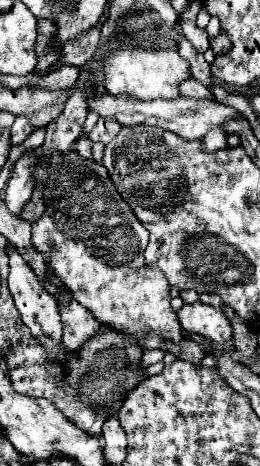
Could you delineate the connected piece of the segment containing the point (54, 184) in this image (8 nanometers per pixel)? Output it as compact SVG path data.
M68 152L68 156L52 156L52 168L44 168L38 164L34 168L34 178L36 182L48 180L48 188L44 190L46 212L40 220L36 220L36 224L32 224L32 242L36 250L42 252L44 258L50 262L56 276L66 284L72 298L82 304L96 322L128 334L136 342L154 332L164 340L180 342L182 338L190 338L204 348L210 346L210 340L204 340L202 336L184 336L178 316L170 306L168 280L164 280L162 272L156 272L144 264L148 230L136 220L132 208L128 208L128 204L120 198L104 166L94 164L92 160L84 160L76 152Z

